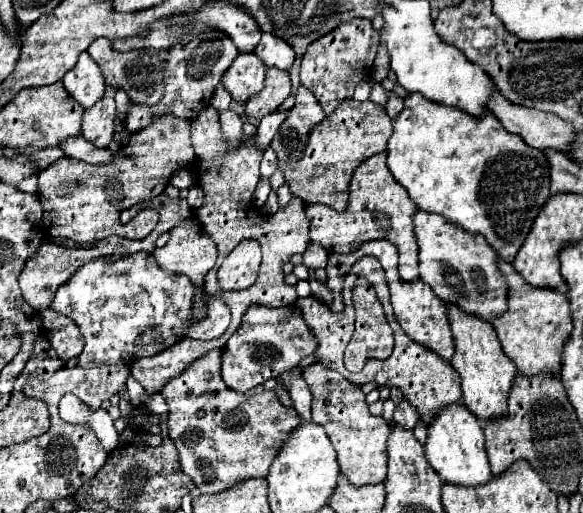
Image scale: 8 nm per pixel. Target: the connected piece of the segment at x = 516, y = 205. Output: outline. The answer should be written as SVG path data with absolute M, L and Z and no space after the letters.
M420 93L408 95L404 103L404 111L394 119L394 133L386 149L388 167L394 179L408 191L418 209L438 213L468 233L484 235L492 249L506 263L512 263L538 217L540 207L550 197L550 165L546 155L508 133L492 113L480 119L468 117L468 113L456 107L428 101Z

